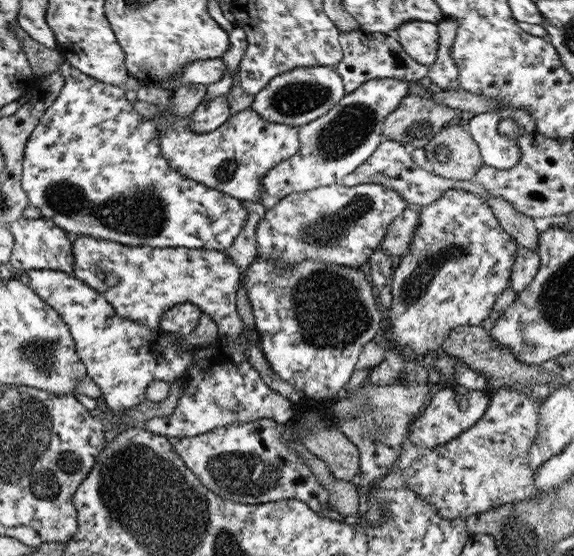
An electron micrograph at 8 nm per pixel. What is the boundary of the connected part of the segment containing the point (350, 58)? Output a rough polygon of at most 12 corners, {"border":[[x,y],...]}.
{"border":[[339,32],[344,90],[392,78],[426,81],[393,33]]}

